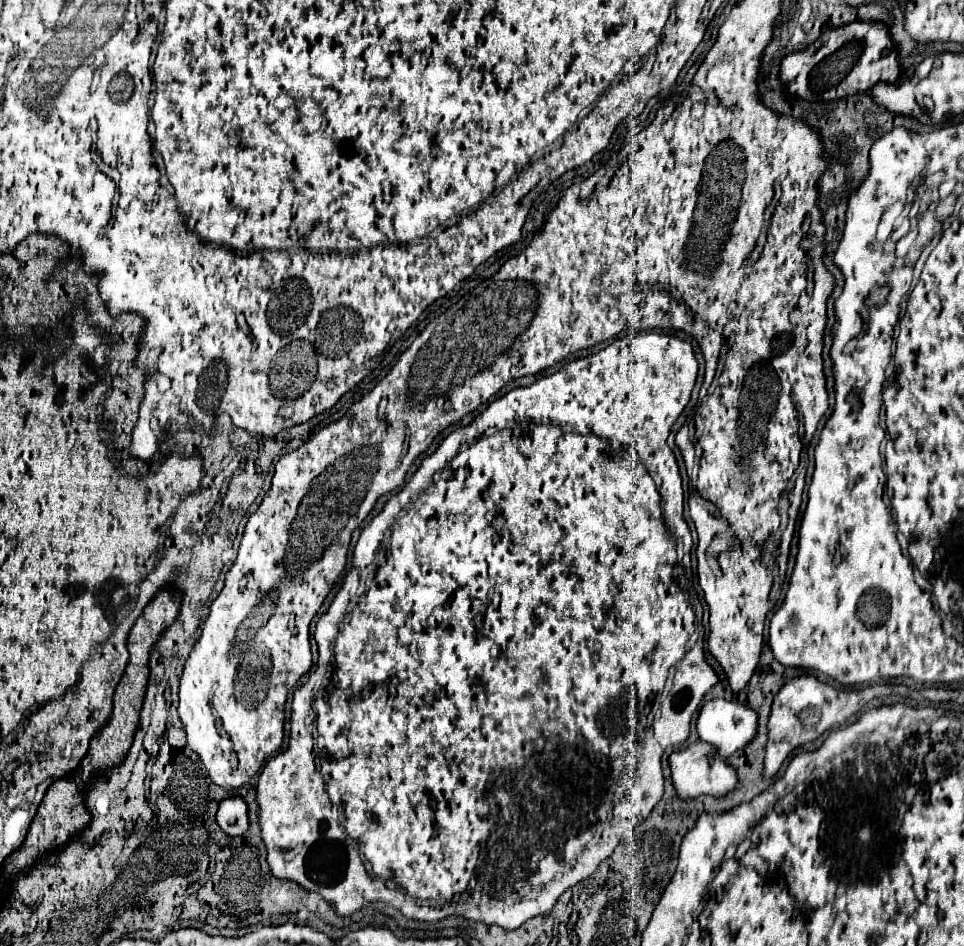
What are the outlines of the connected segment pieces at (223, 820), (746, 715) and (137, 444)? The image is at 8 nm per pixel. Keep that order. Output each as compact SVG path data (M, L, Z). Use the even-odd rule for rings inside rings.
M241 797L223 799L217 811L217 823L229 837L241 837L249 829L249 807Z
M707 701L697 719L699 741L709 743L719 757L729 757L739 747L747 745L755 733L757 713L737 701Z
M139 409L139 419L133 429L133 439L129 447L129 457L131 459L141 459L145 463L151 463L155 453L159 451L159 441L153 429L149 429L149 417L156 418L157 409Z

